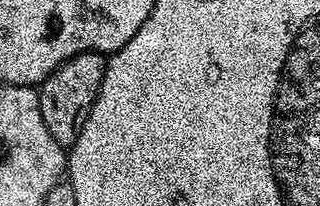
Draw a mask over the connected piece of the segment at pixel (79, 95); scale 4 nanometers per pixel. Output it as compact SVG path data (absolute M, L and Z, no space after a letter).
M82 52L57 66L57 70L53 70L53 74L49 74L49 78L38 85L41 118L45 118L49 134L53 134L53 138L57 138L57 142L65 150L77 142L77 134L81 134L81 126L85 126L89 110L93 110L93 102L97 102L107 62L108 57L104 53Z

